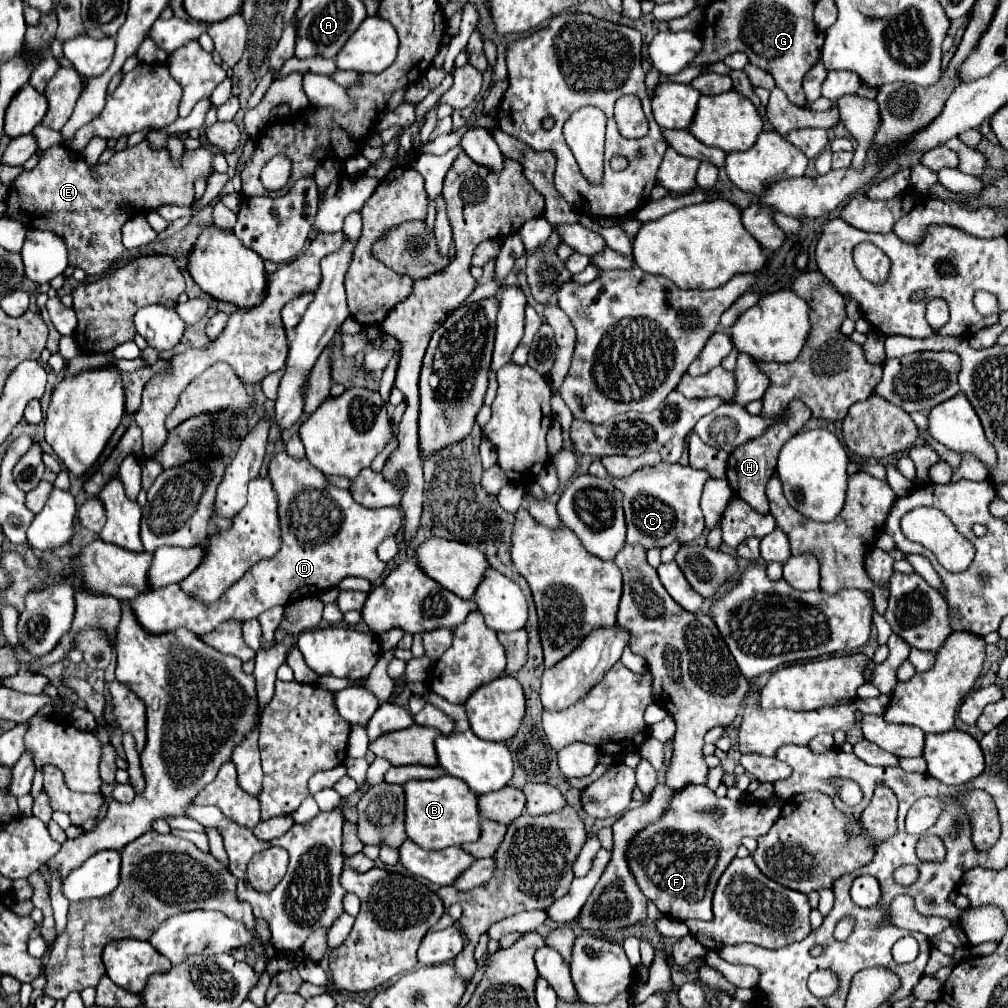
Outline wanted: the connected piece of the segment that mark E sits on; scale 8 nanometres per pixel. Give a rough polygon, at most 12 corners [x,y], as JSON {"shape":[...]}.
{"shape":[[143,140],[91,166],[51,146],[7,192],[5,218],[63,236],[69,264],[99,276],[121,226],[191,206],[207,148]]}

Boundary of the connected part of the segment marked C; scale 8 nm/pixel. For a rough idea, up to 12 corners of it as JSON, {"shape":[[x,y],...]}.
{"shape":[[661,462],[631,476],[589,474],[621,490],[629,544],[703,534],[705,470]]}

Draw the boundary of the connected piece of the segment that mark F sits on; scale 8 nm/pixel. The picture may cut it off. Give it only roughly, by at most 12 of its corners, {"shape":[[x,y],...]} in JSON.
{"shape":[[687,784],[627,848],[643,894],[711,920],[719,876],[771,802]]}

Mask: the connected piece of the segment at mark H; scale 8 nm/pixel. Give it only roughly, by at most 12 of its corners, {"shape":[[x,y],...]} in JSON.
{"shape":[[793,402],[791,416],[737,446],[727,480],[753,510],[769,512],[765,484],[779,450],[811,418]]}

